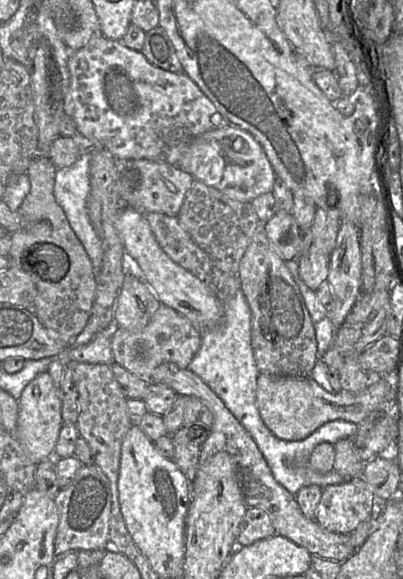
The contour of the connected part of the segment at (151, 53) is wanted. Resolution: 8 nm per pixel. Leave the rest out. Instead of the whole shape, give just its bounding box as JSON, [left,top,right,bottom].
[141,26,183,72]

